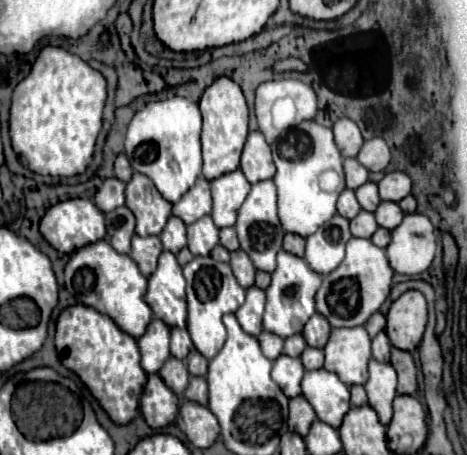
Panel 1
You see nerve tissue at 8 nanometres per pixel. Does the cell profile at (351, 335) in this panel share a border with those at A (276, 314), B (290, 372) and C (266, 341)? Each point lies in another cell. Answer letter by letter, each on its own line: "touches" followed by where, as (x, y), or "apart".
A: apart
B: apart
C: apart

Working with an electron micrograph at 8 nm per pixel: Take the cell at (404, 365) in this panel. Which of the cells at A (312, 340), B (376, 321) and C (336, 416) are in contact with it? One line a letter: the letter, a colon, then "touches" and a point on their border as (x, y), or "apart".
A: apart
B: apart
C: apart

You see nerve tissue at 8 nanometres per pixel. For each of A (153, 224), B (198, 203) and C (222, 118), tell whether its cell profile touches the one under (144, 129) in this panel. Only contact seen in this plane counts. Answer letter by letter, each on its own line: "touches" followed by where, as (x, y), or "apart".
A: touches (154, 186)
B: touches (186, 191)
C: touches (200, 136)

